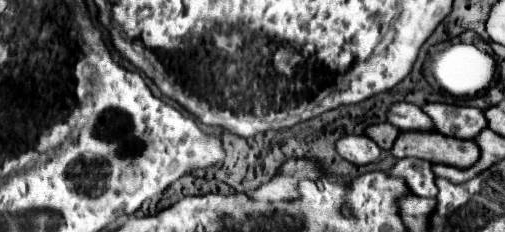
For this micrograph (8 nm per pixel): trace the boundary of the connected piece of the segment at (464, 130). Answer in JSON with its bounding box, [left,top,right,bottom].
[421,104,487,138]

